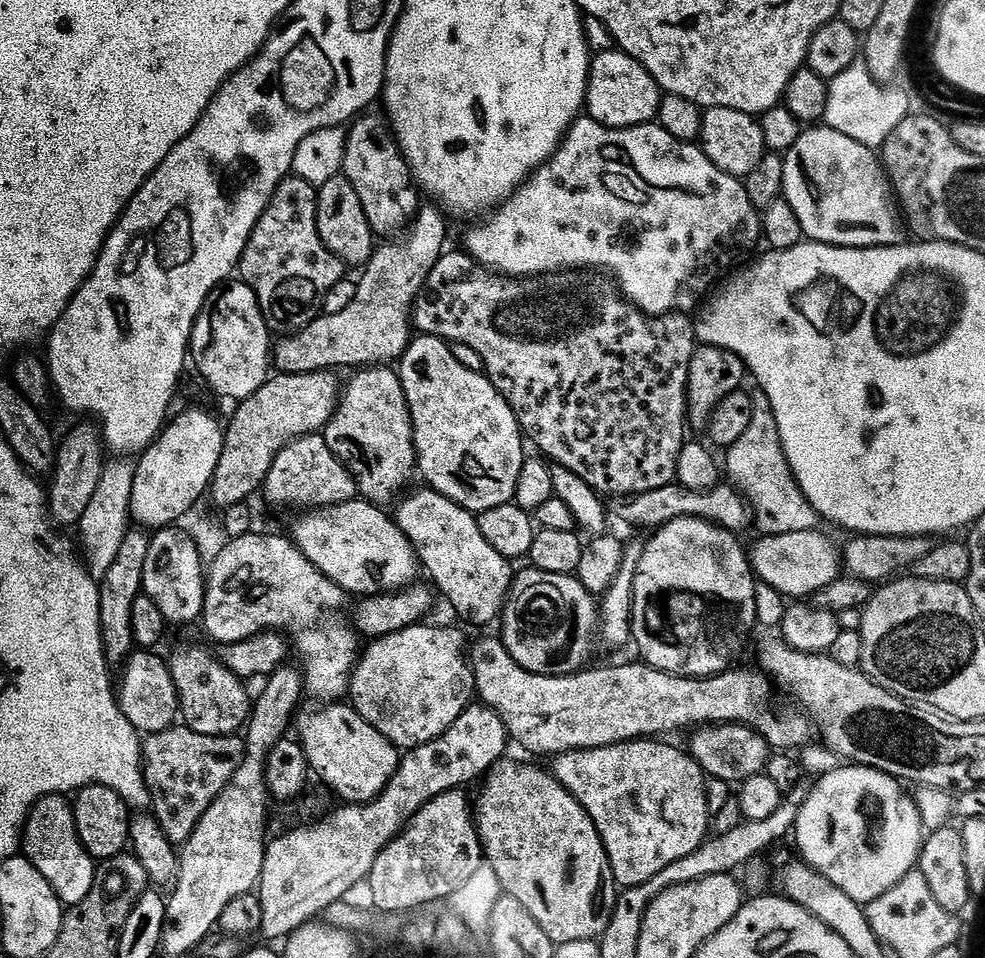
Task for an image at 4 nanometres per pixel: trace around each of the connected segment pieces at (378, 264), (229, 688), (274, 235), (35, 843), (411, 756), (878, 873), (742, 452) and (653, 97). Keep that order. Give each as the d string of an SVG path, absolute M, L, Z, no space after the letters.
M435 207L432 208L421 210L420 217L413 222L408 237L401 244L384 244L381 248L379 245L373 251L371 260L363 269L364 277L359 278L356 285L354 300L344 310L334 314L321 315L321 320L309 319L303 325L305 328L301 332L286 337L277 346L276 364L281 373L323 372L337 370L336 368L353 367L352 369L355 369L357 366L380 366L403 356L405 348L410 343L410 335L408 336L410 308L408 312L408 303L411 302L412 295L416 292L416 283L419 282L420 276L427 277L431 273L434 265L446 252L446 247L444 248L445 217Z
M180 652L173 660L170 660L170 673L172 684L176 687L178 712L186 727L198 734L230 736L239 733L247 725L250 715L250 699L248 700L248 692L243 688L245 685L241 678L234 675L233 672L229 672L223 664L217 662L213 657L212 660L204 652Z
M292 174L281 179L268 203L270 212L258 218L239 257L239 279L246 285L254 282L254 286L258 286L260 292L256 296L256 303L260 315L269 325L284 324L287 320L301 319L300 321L303 321L309 315L307 312L312 307L317 307L318 301L328 291L328 288L345 279L345 264L337 259L333 252L328 252L322 247L320 236L316 233L316 194L317 189L300 176Z
M60 794L44 796L28 809L28 819L22 829L22 855L34 865L65 906L82 902L98 876L97 861L89 856L76 836L71 803Z
M473 702L465 712L457 715L455 722L438 738L407 749L401 755L400 765L392 780L384 787L387 792L392 792L392 796L396 796L392 804L400 808L401 822L406 824L408 817L423 807L427 800L483 777L488 769L505 759L504 747L507 744L510 744L510 740L501 717L492 708Z
M862 768L862 786L866 786L866 790L860 792L860 806L862 806L862 802L868 804L868 794L878 794L880 792L880 796L872 796L872 806L866 808L868 812L856 804L858 800L854 800L854 798L844 800L844 792L842 792L840 804L834 802L834 806L832 806L832 802L830 802L826 806L832 812L828 812L828 818L826 818L826 824L828 824L828 832L826 832L828 836L826 838L828 840L822 844L822 860L806 858L808 857L806 852L798 853L799 859L807 867L821 876L825 882L831 884L833 888L840 891L842 895L848 896L848 899L861 906L870 903L874 898L884 894L886 890L893 888L899 880L905 879L911 873L908 872L911 868L913 871L917 867L922 843L920 812L904 797L904 792L900 789L903 788L901 781L894 776L887 776L885 772L880 772L872 778L872 782L876 786L872 786L872 790L868 790L870 788L870 768Z
M754 424L750 427L747 425L741 436L727 447L725 454L722 468L723 471L725 468L729 477L726 477L729 485L747 502L753 517L755 514L758 520L756 526L761 535L806 531L816 526L818 517L807 501L789 494L770 450L766 434L760 425Z
M600 52L591 57L586 67L586 87L582 92L582 104L587 119L607 128L633 128L647 124L657 115L662 99L661 89L652 76L632 56L625 52Z

